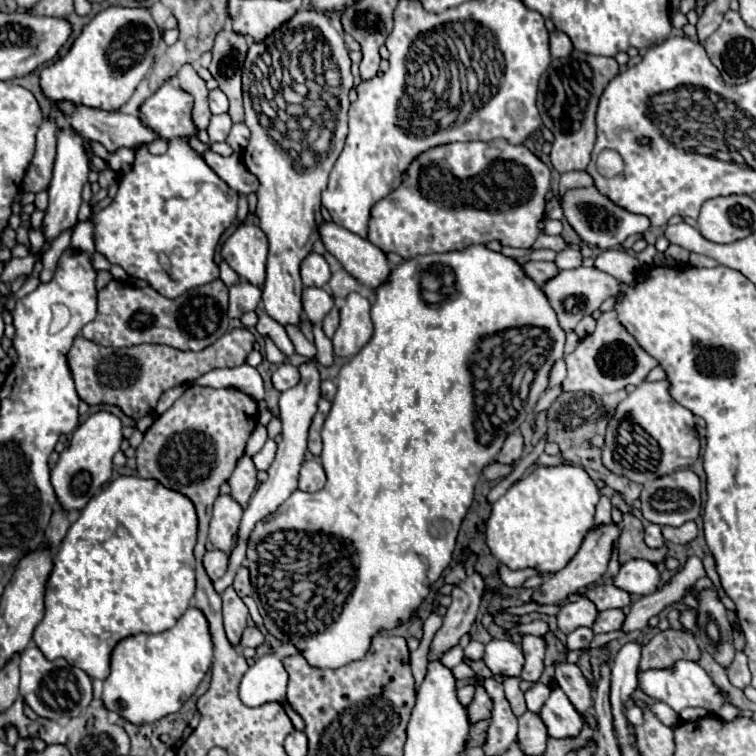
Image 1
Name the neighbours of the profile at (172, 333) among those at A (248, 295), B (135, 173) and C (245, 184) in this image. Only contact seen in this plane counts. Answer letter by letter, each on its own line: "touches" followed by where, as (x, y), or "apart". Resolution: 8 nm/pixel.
A: touches (228, 304)
B: touches (183, 292)
C: apart

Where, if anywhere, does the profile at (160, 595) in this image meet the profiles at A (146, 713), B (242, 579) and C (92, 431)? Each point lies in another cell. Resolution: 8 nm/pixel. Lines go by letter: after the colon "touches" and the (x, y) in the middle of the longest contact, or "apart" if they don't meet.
A: touches (140, 633)
B: apart
C: touches (95, 494)

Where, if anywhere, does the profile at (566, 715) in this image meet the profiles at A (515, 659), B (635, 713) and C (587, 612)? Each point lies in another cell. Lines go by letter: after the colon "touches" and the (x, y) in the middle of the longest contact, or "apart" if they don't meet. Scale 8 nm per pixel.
A: apart
B: apart
C: apart

